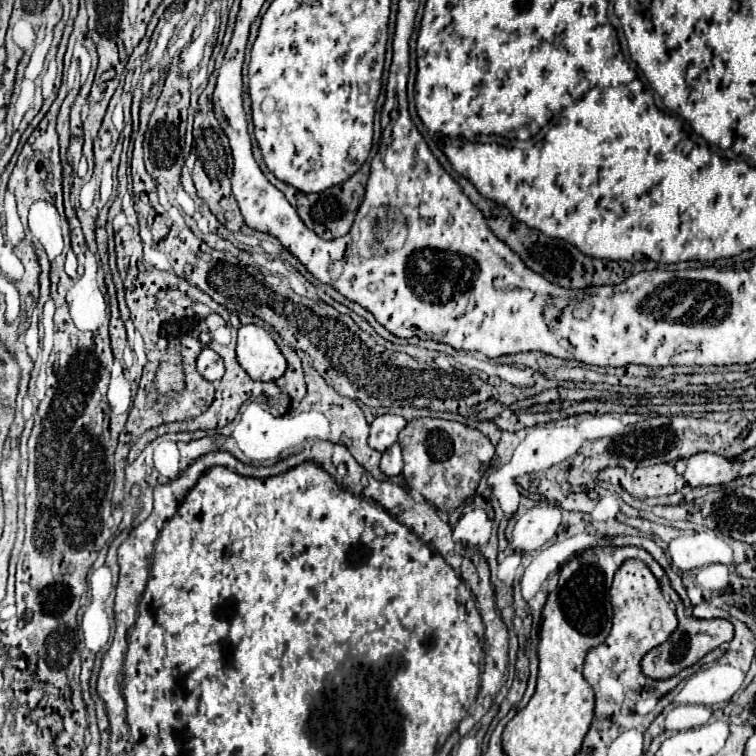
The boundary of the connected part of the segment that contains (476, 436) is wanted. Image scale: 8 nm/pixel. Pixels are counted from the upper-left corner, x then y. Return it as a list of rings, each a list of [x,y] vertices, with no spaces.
[[[414,419],[410,421],[398,435],[398,443],[404,453],[404,469],[402,475],[408,483],[408,487],[416,489],[426,501],[436,505],[444,513],[452,513],[460,503],[464,503],[468,497],[474,495],[480,479],[490,467],[490,461],[494,457],[494,445],[484,437],[478,429],[466,427],[458,421],[446,421],[446,419]]]

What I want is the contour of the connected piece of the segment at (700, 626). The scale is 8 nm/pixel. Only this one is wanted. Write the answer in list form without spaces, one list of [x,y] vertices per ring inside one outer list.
[[[664,589],[672,593],[672,599],[676,601],[676,615],[678,615],[678,627],[676,631],[668,637],[668,641],[664,641],[662,645],[654,647],[652,651],[648,651],[642,659],[642,673],[650,679],[670,679],[674,675],[678,675],[682,669],[694,665],[696,661],[700,661],[706,653],[710,653],[712,649],[720,647],[722,643],[732,641],[734,637],[734,627],[728,619],[696,619],[692,615],[686,615],[686,609],[682,605],[682,599],[672,591],[672,589]]]

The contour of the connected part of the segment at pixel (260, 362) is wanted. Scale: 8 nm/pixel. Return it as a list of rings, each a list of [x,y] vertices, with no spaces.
[[[244,325],[238,329],[236,355],[240,367],[254,381],[276,381],[288,367],[272,335],[258,325]]]

